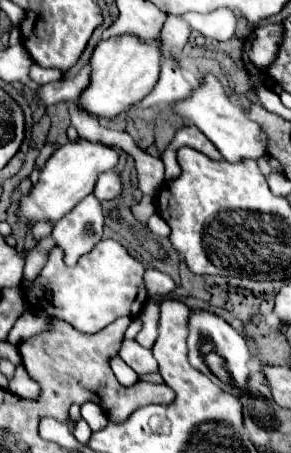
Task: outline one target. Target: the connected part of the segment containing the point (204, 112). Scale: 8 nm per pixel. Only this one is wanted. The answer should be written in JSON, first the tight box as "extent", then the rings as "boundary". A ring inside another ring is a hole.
{"extent":[175,74,267,162],"boundary":[[[213,74],[205,76],[205,82],[201,88],[197,88],[187,100],[177,102],[175,104],[177,114],[185,116],[189,122],[193,122],[221,152],[221,156],[227,162],[241,162],[241,160],[259,160],[261,156],[267,156],[267,136],[265,132],[259,128],[259,124],[255,124],[253,120],[249,120],[247,112],[233,104],[225,90],[221,88],[219,80]]]}

